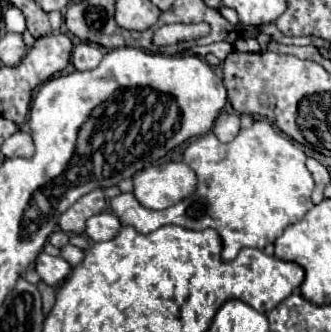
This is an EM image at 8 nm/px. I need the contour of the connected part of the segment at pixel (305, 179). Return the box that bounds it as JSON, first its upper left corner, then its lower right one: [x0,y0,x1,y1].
[110,120,314,260]

